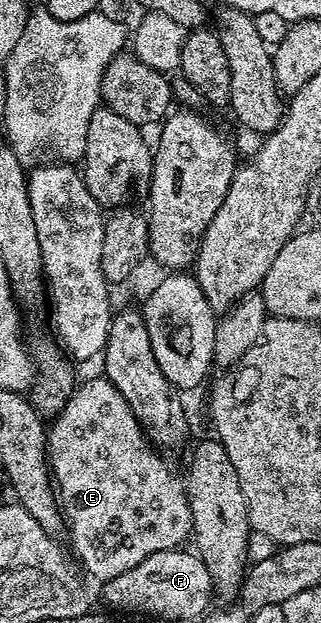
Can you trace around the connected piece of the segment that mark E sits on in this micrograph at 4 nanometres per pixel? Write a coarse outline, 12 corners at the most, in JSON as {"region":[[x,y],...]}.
{"region":[[107,377],[51,420],[48,466],[105,581],[193,530],[188,488]]}

